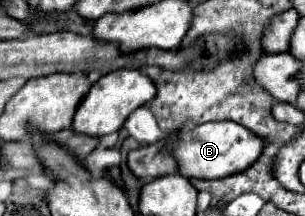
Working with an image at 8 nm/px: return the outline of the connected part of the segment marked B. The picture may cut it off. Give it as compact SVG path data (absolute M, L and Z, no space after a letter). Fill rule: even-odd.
M234 121L202 123L194 129L178 129L170 133L170 137L178 137L178 141L174 141L174 157L178 157L178 173L188 179L222 179L234 175L250 167L262 151L262 139Z

